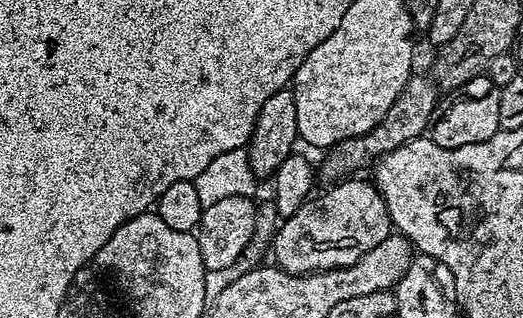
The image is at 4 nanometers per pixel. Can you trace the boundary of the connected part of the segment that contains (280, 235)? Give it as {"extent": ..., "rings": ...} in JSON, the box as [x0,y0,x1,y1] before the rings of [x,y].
{"extent":[273,178,391,276],"rings":[[[346,178],[334,183],[333,188],[326,190],[322,196],[314,195],[295,210],[295,214],[284,217],[280,222],[281,229],[273,236],[273,256],[276,267],[282,268],[291,276],[306,276],[309,272],[326,272],[343,266],[351,266],[367,250],[375,250],[391,234],[391,225],[385,199],[376,184],[368,179]]]}

